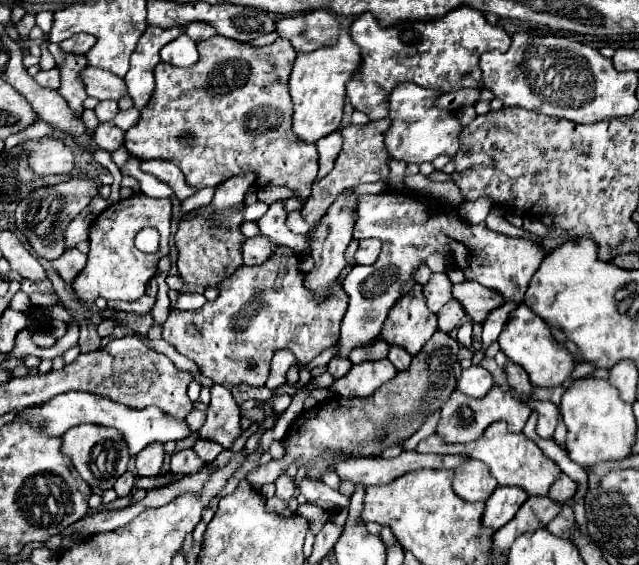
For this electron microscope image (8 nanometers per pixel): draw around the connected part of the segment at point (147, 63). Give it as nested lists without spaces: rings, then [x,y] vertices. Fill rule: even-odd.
[[[150,28],[142,34],[138,48],[132,54],[130,70],[124,76],[128,92],[138,110],[144,110],[154,94],[154,66],[160,62],[160,48],[172,40],[176,40],[184,28],[170,28],[170,32],[162,32],[162,28]]]

